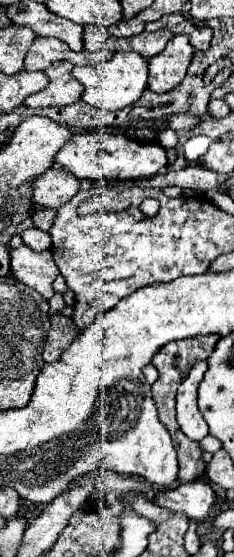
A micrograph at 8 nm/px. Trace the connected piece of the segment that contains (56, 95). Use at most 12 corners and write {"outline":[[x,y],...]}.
{"outline":[[69,62],[51,64],[45,90],[25,100],[27,108],[69,106],[83,86]]}

